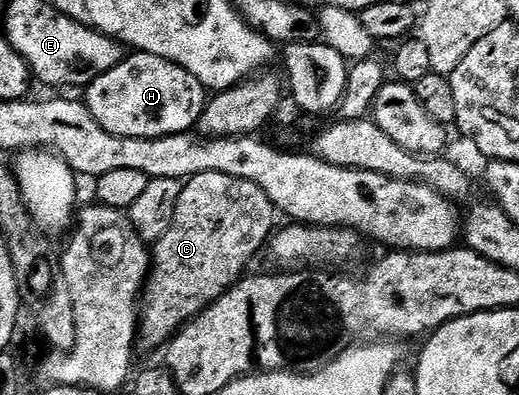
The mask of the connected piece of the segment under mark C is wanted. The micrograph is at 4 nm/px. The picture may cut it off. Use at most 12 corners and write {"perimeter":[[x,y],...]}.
{"perimeter":[[225,173],[183,184],[141,339],[162,348],[244,278],[277,212]]}

